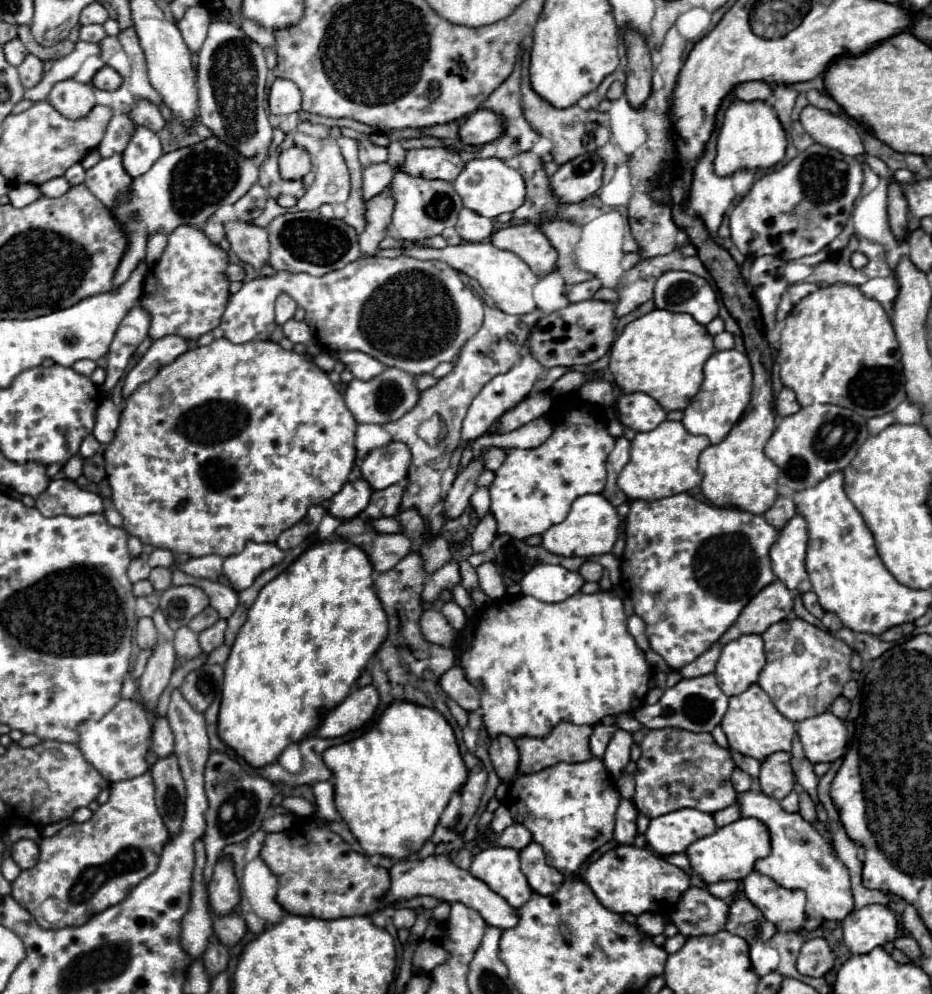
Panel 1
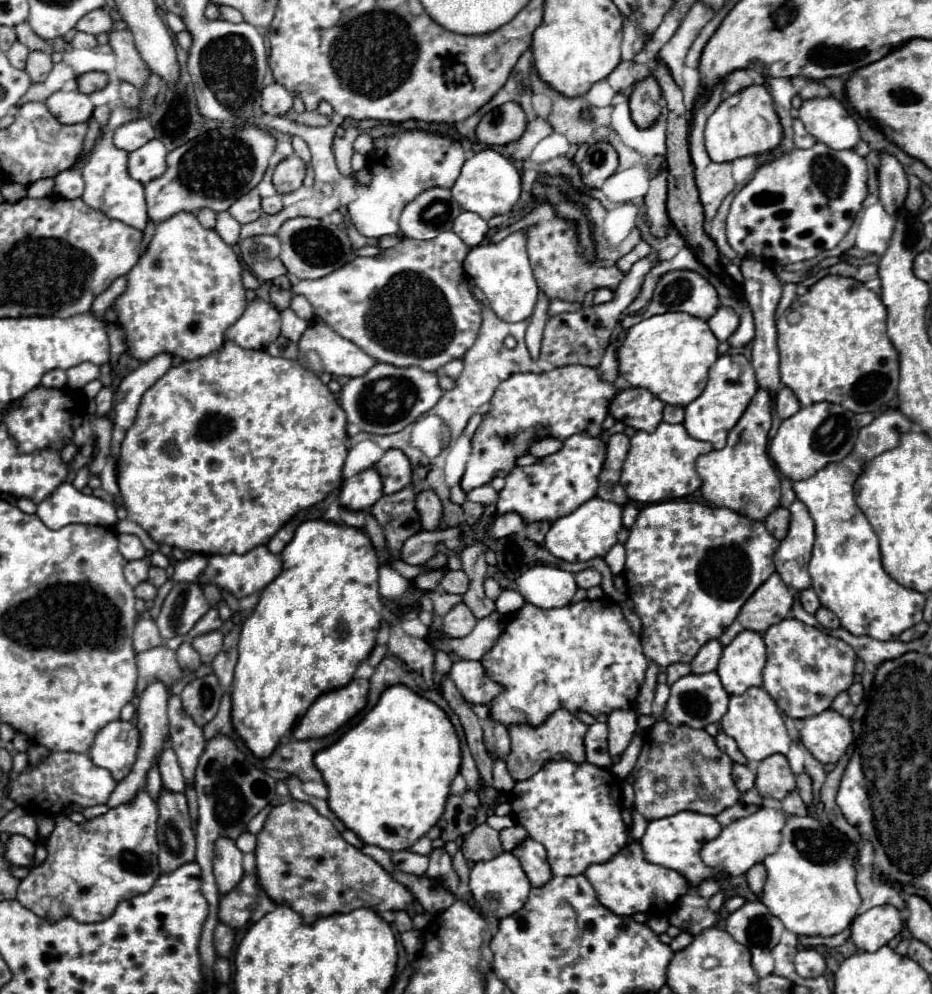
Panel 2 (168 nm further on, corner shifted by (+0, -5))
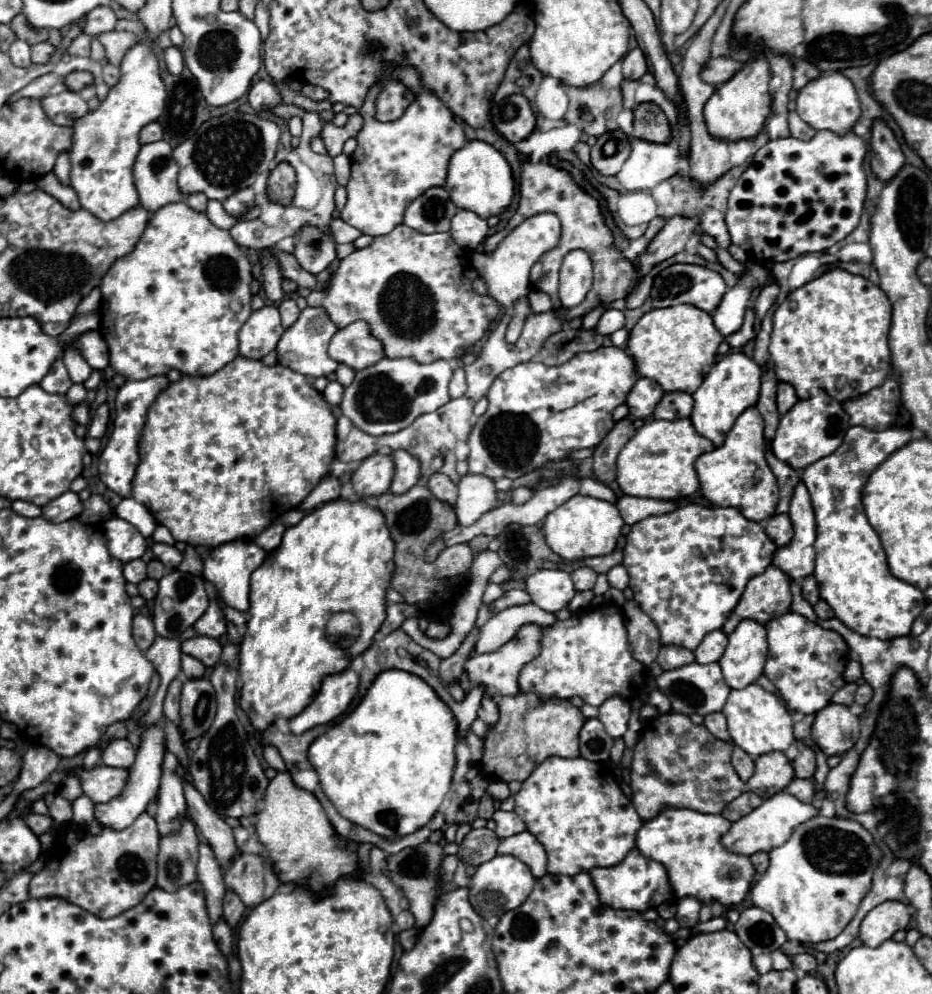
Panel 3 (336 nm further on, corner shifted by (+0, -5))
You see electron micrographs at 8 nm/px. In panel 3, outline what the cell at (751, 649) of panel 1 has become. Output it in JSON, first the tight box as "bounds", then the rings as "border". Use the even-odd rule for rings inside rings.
{"bounds":[719,619,767,689],"border":[[[743,619],[729,635],[729,645],[719,659],[723,677],[731,689],[743,689],[757,681],[767,659],[767,633],[761,623]]]}

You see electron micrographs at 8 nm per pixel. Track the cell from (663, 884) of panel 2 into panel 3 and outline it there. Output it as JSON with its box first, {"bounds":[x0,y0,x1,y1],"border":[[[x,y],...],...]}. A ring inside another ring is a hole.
{"bounds":[589,849,673,911],"border":[[[631,849],[627,857],[613,867],[595,867],[589,871],[601,901],[613,909],[631,909],[631,911],[647,911],[655,909],[661,903],[673,899],[673,891],[669,885],[667,871],[661,863],[643,857],[637,849]]]}

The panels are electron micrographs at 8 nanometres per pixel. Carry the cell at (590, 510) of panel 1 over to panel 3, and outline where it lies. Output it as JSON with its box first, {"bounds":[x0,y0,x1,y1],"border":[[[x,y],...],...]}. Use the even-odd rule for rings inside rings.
{"bounds":[543,495,623,559],"border":[[[575,495],[567,503],[559,505],[555,511],[551,511],[543,521],[543,533],[547,545],[561,555],[563,559],[585,559],[585,557],[599,557],[615,551],[617,539],[623,529],[623,519],[617,511],[615,503],[601,501],[595,497],[583,497]]]}

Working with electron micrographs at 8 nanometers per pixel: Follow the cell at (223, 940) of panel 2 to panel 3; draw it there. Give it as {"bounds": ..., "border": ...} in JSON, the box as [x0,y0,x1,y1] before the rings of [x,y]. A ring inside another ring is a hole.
{"bounds":[223,889,245,927],"border":[[[227,889],[225,893],[225,899],[223,899],[223,919],[231,925],[231,927],[237,927],[237,923],[241,921],[245,913],[245,905],[243,901],[235,895],[235,891]]]}

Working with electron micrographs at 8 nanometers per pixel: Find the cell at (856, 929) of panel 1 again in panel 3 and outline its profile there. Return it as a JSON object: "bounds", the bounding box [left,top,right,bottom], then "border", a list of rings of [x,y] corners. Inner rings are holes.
{"bounds":[861,901,911,947],"border":[[[885,901],[871,909],[861,923],[861,941],[869,947],[879,947],[883,941],[891,939],[895,931],[907,929],[911,915],[907,905],[901,901]]]}

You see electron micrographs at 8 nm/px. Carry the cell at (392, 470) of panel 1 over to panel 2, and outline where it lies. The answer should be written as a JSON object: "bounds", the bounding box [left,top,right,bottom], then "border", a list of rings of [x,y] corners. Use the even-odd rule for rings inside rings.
{"bounds":[375,449,411,493],"border":[[[389,449],[375,463],[375,471],[381,475],[383,493],[395,493],[411,483],[411,463],[399,449]]]}

